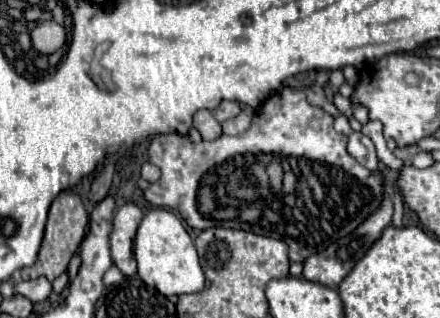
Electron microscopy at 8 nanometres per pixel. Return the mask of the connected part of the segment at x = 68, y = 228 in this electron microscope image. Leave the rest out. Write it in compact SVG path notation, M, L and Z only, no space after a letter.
M71 191L61 193L61 195L51 203L49 219L47 219L47 225L45 225L45 235L43 235L43 243L41 243L37 261L35 261L33 267L21 271L23 279L35 279L35 277L41 277L41 275L43 275L43 277L47 277L49 281L53 281L55 277L59 277L61 273L65 273L71 257L77 253L77 249L79 249L79 245L81 245L81 239L83 239L83 235L85 235L87 223L89 223L89 215L87 215L81 199L79 199L75 193L71 193Z

